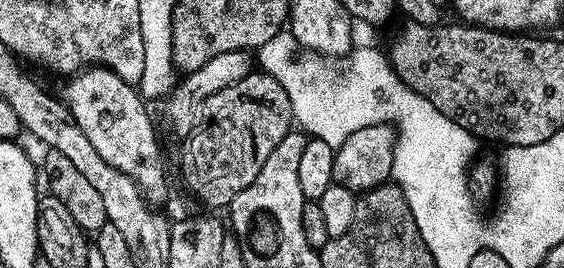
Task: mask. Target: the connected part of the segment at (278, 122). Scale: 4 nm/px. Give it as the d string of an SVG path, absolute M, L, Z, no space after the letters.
M251 70L247 76L239 82L218 90L211 98L204 100L199 107L200 121L182 141L183 157L179 164L183 167L183 180L187 188L203 204L208 204L208 209L226 209L236 194L248 188L257 178L261 166L265 166L265 158L273 154L273 146L281 142L288 132L292 131L293 121L291 119L291 107L289 106L289 94L285 94L285 86L277 82L268 72L262 70Z

